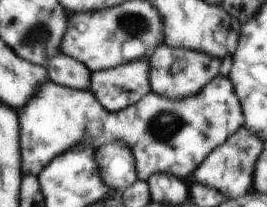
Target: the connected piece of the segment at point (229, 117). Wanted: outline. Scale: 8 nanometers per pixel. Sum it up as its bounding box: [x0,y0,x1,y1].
[19,74,244,181]

